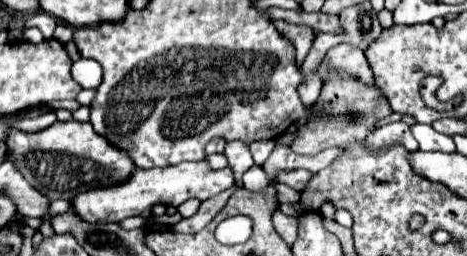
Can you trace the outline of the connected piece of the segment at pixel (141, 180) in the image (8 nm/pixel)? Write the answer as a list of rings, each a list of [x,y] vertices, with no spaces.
[[[206,161],[178,163],[172,167],[164,167],[164,169],[136,169],[132,173],[130,181],[126,181],[126,183],[80,193],[78,197],[74,197],[74,209],[86,221],[98,221],[98,223],[118,223],[122,219],[134,217],[134,215],[148,219],[152,215],[152,207],[156,203],[178,207],[180,203],[184,203],[190,197],[204,201],[204,199],[210,199],[210,197],[230,189],[232,185],[234,185],[234,173],[230,167],[214,171],[214,169],[210,169],[210,165]]]

